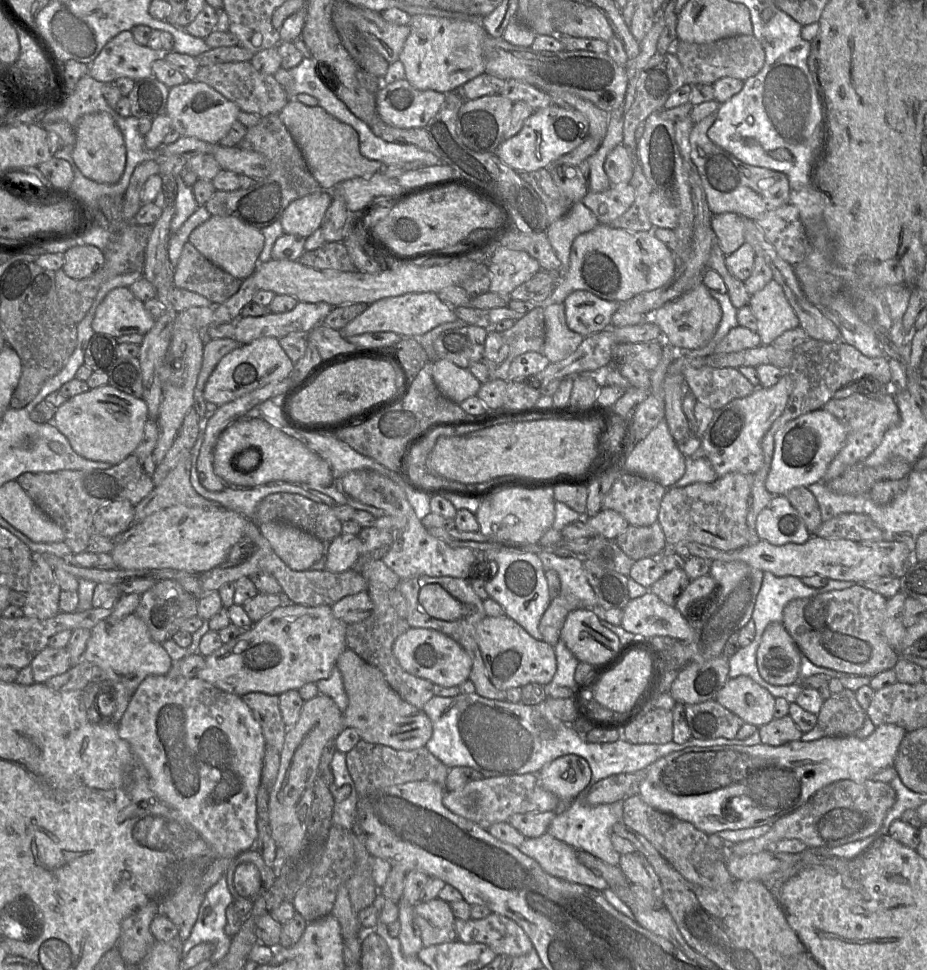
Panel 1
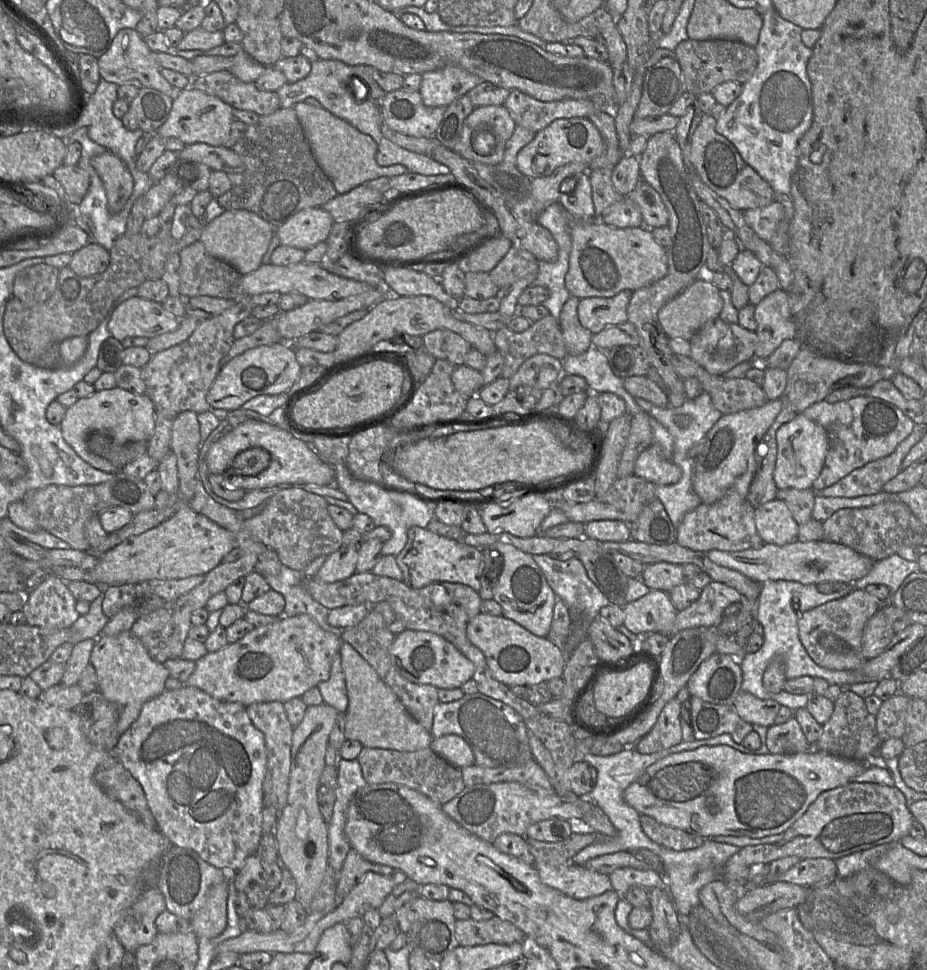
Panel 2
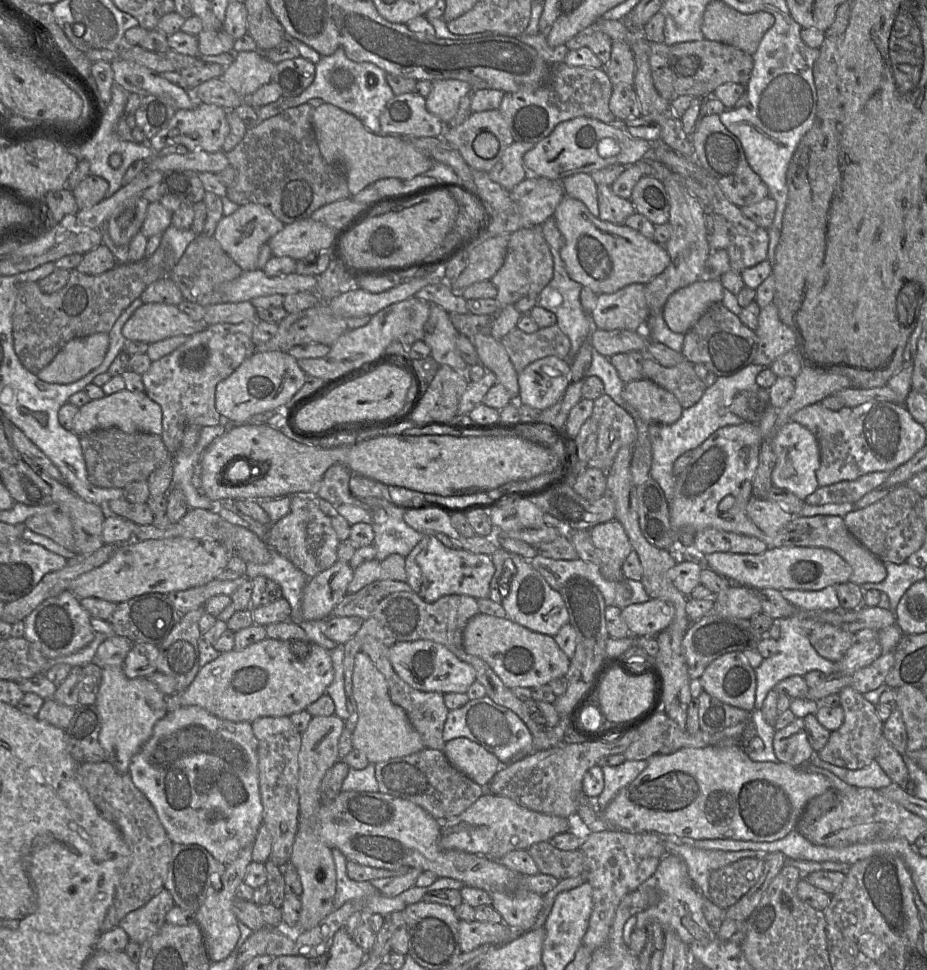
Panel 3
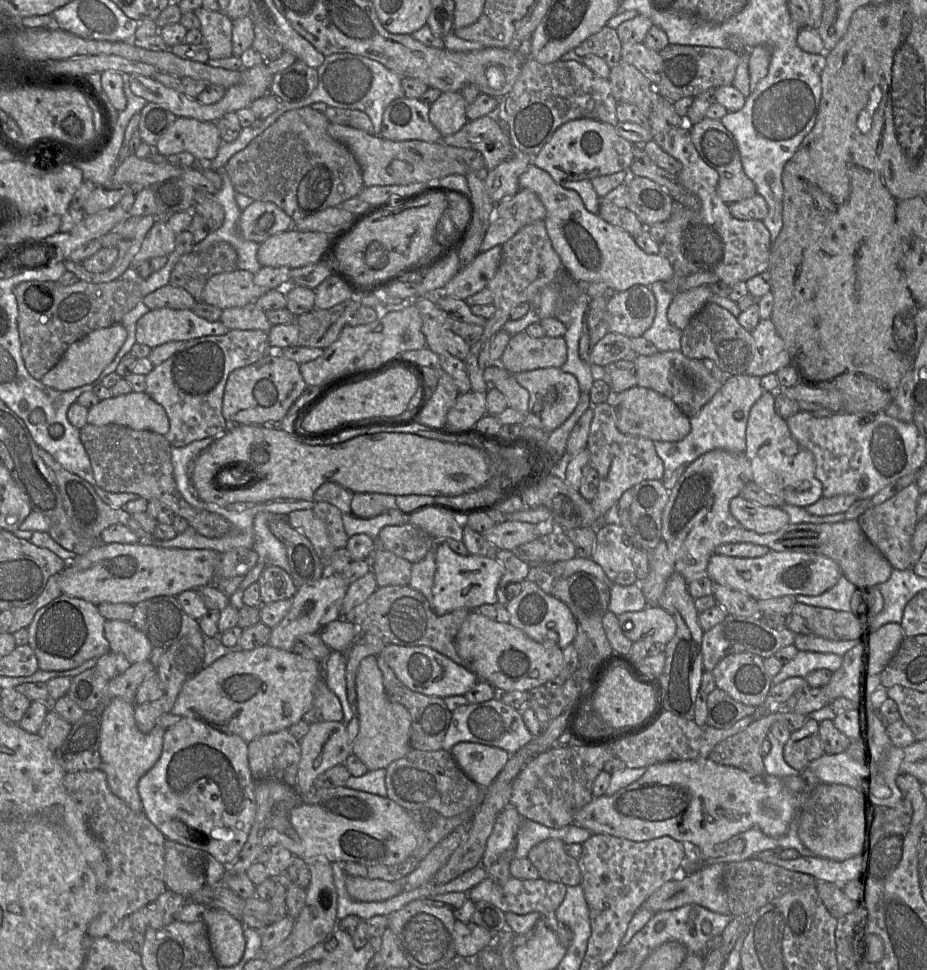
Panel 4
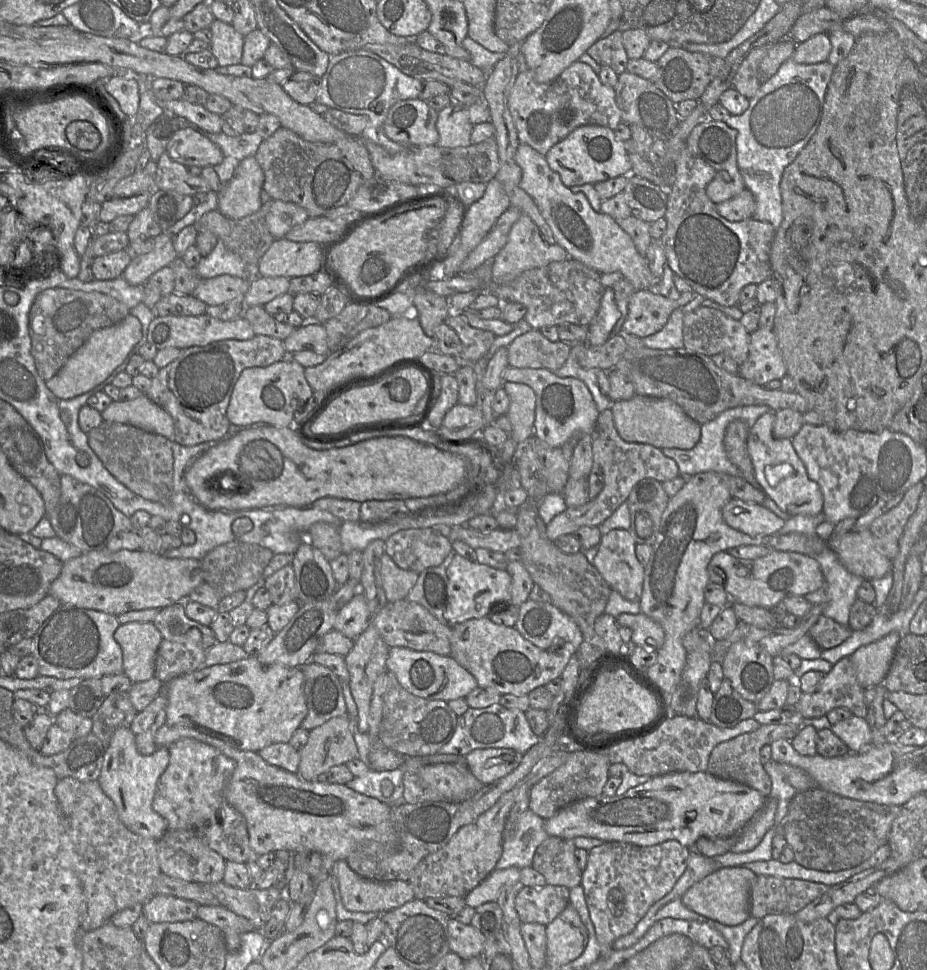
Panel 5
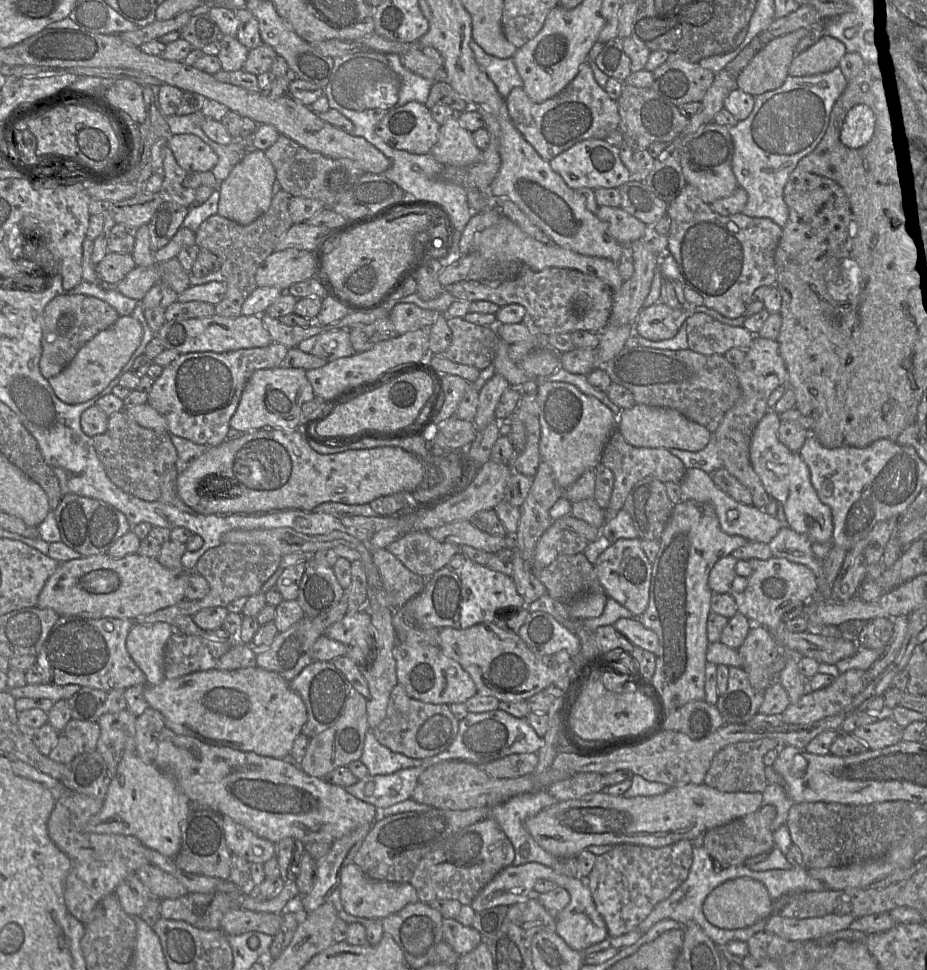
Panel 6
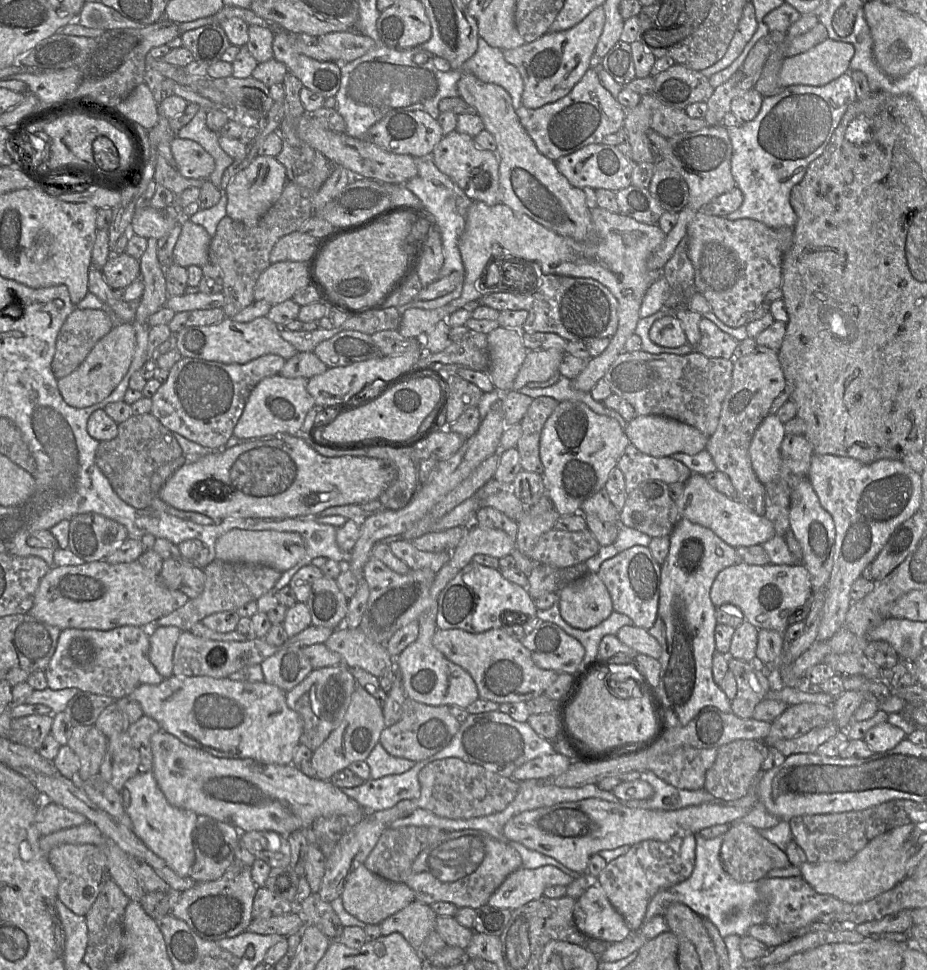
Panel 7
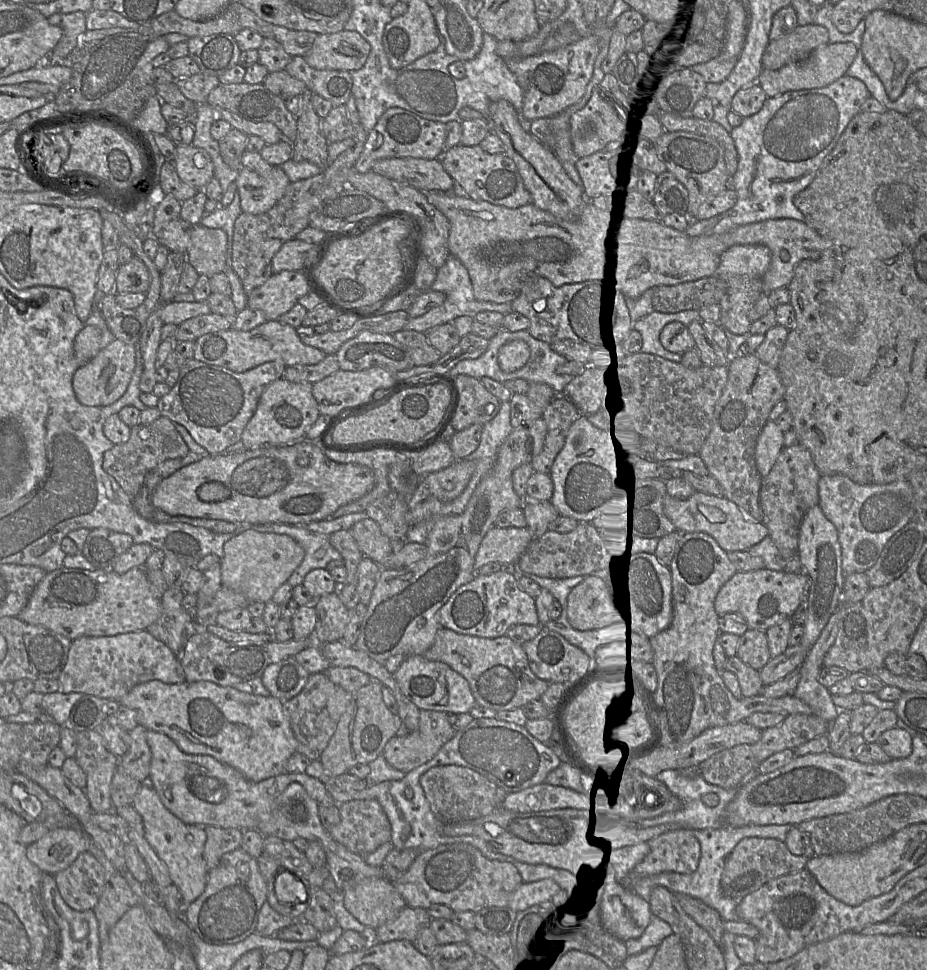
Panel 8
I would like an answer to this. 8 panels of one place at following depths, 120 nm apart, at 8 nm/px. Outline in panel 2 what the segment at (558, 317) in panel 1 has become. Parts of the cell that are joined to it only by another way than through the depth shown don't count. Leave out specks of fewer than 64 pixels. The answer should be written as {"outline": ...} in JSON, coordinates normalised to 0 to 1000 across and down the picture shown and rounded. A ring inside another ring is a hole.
{"outline":[[[620,305],[609,311],[603,328],[603,336],[607,345],[613,366],[627,366],[639,357],[639,343],[629,337],[624,328],[626,308]]]}

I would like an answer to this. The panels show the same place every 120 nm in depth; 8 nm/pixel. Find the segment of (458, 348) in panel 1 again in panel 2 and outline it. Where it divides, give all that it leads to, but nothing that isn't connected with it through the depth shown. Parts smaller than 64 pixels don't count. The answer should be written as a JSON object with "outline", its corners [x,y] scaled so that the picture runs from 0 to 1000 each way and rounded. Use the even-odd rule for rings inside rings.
{"outline":[[[471,339],[456,347],[457,360],[469,370],[478,370],[496,377],[501,375],[503,365],[509,359],[508,355],[497,345],[480,339]]]}

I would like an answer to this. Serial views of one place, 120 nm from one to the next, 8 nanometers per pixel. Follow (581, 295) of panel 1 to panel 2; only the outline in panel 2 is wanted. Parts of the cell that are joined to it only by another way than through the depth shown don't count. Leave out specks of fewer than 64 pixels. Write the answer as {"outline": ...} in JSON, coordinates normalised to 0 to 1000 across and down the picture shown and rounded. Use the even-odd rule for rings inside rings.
{"outline":[[[672,299],[661,306],[627,307],[624,313],[627,335],[643,344],[657,336],[676,332],[676,316],[682,302]]]}

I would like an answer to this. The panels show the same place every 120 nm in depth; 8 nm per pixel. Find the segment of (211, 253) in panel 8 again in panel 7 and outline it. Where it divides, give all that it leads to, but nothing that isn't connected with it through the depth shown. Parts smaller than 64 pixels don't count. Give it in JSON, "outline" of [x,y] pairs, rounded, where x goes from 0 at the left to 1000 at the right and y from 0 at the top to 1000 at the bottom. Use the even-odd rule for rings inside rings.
{"outline":[[[197,225],[195,241],[187,260],[188,272],[203,276],[206,273],[219,275],[225,271],[228,245],[219,233]]]}

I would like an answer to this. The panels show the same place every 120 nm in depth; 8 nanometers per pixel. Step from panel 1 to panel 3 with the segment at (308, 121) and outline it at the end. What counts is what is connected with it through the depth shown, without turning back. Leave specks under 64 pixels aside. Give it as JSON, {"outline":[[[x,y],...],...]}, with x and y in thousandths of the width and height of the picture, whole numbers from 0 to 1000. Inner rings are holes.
{"outline":[[[355,106],[338,112],[337,128],[350,165],[372,175],[378,201],[385,200],[410,185],[440,186],[457,180],[469,168],[431,140],[405,138],[382,119]]]}

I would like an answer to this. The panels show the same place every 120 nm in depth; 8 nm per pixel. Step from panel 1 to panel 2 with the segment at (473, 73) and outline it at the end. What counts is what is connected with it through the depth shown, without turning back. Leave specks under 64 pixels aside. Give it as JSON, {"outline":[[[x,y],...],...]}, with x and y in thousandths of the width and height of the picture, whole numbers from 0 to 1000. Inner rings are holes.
{"outline":[[[489,67],[460,74],[454,79],[452,96],[456,106],[463,110],[481,111],[520,85],[516,78]]]}

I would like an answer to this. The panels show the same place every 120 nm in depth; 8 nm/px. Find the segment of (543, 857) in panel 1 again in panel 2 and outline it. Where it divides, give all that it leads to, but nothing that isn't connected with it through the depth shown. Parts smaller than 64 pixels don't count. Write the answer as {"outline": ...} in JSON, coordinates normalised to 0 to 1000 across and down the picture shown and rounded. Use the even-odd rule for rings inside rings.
{"outline":[[[577,887],[576,892],[587,911],[620,927],[633,927],[661,918],[656,902],[635,897],[619,889],[595,893]]]}

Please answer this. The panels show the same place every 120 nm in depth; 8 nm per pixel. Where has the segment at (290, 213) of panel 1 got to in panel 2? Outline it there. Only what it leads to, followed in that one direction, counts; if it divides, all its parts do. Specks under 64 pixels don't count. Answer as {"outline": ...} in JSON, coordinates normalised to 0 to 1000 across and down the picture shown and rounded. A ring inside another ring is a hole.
{"outline":[[[339,213],[323,218],[296,236],[303,253],[330,259],[352,249],[359,229],[352,216]]]}

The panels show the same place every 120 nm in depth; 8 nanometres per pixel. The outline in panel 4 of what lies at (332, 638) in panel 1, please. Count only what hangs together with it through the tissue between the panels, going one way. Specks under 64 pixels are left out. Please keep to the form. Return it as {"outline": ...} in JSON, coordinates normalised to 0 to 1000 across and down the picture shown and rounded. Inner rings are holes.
{"outline":[[[290,664],[273,670],[249,669],[248,673],[198,704],[184,735],[196,740],[211,741],[241,756],[256,758],[265,766],[283,758],[312,752],[326,742],[337,729],[341,706],[347,699],[346,684]]]}

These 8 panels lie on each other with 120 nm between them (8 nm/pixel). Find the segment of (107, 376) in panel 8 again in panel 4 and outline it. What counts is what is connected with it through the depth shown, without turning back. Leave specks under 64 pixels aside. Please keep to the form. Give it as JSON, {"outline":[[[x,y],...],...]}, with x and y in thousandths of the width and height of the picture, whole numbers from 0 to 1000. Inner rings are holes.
{"outline":[[[126,333],[104,339],[78,354],[64,373],[43,392],[49,398],[64,403],[74,403],[102,393],[109,384],[123,371],[137,348],[137,340]]]}

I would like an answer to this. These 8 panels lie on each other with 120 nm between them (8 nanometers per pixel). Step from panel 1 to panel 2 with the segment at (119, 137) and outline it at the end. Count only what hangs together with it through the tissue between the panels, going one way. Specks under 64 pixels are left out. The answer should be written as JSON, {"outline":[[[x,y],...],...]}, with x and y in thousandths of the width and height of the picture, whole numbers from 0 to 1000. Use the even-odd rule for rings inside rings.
{"outline":[[[119,156],[101,161],[98,170],[114,196],[118,219],[128,220],[141,203],[145,194],[143,182],[137,170]]]}

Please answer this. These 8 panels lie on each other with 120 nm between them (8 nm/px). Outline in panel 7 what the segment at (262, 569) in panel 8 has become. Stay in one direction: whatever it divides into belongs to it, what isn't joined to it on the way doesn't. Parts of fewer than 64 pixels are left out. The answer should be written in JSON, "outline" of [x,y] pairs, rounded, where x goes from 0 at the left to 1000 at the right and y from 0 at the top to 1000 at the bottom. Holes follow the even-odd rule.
{"outline":[[[251,545],[233,557],[233,576],[249,580],[286,582],[305,591],[317,585],[330,571],[324,551],[297,546],[271,547]]]}

